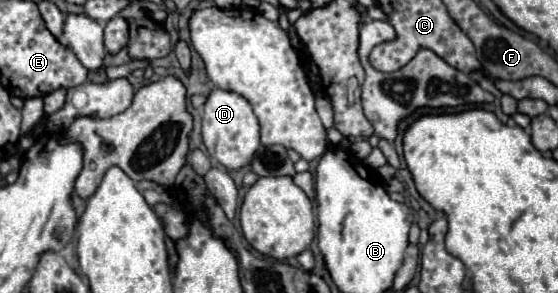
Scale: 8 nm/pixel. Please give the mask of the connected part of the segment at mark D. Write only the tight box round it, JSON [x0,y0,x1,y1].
[202,89,259,169]

